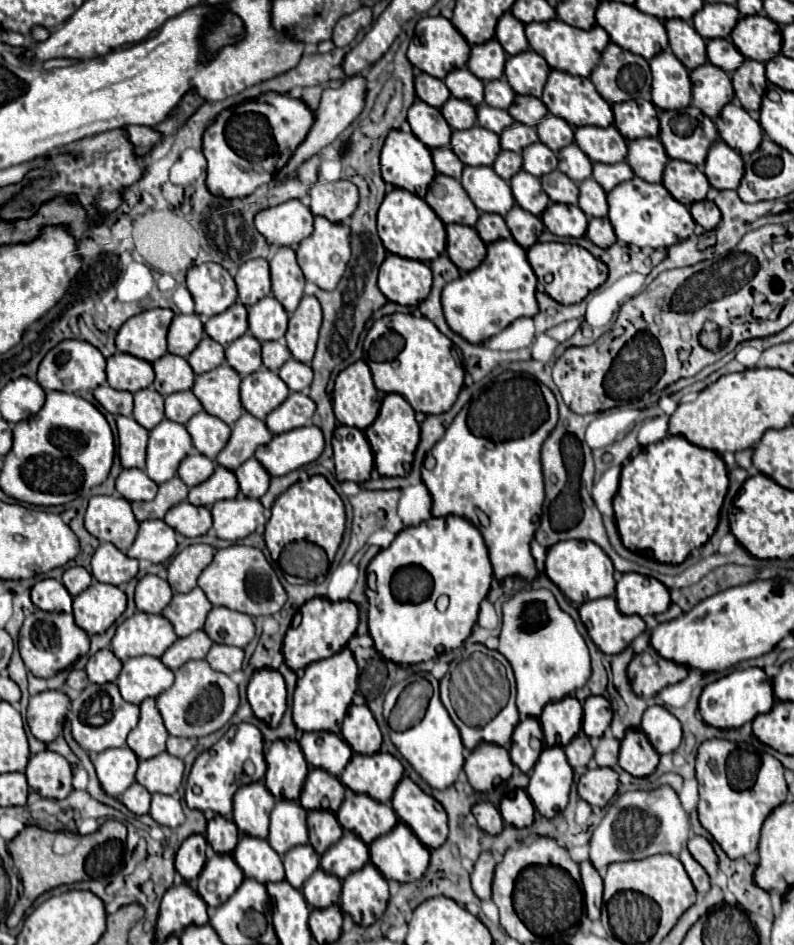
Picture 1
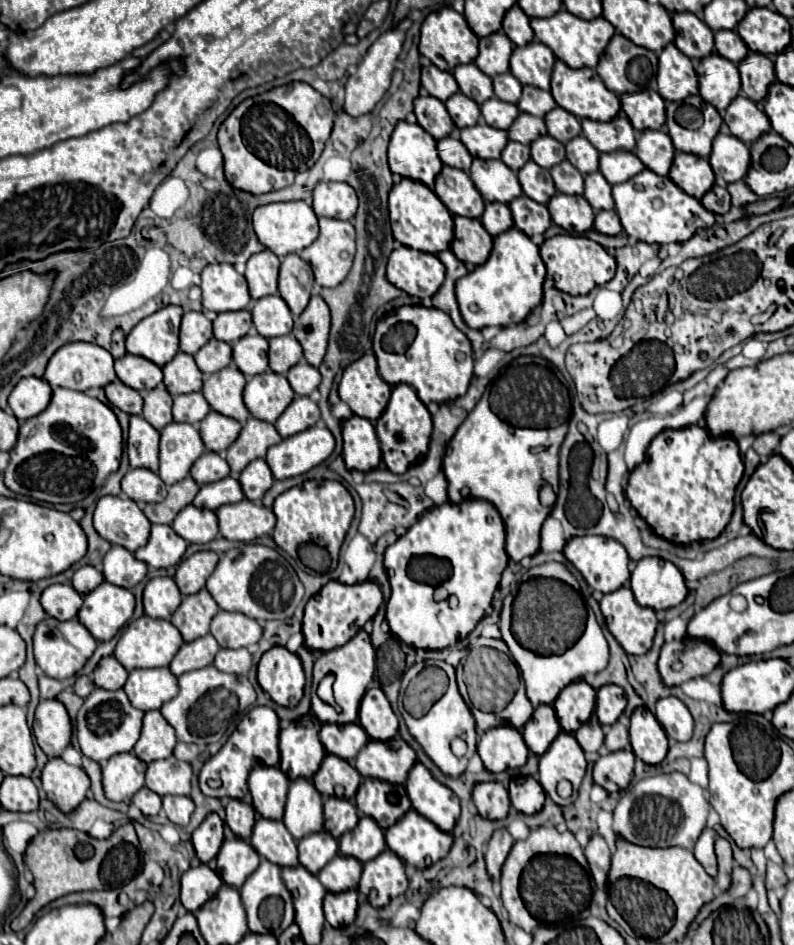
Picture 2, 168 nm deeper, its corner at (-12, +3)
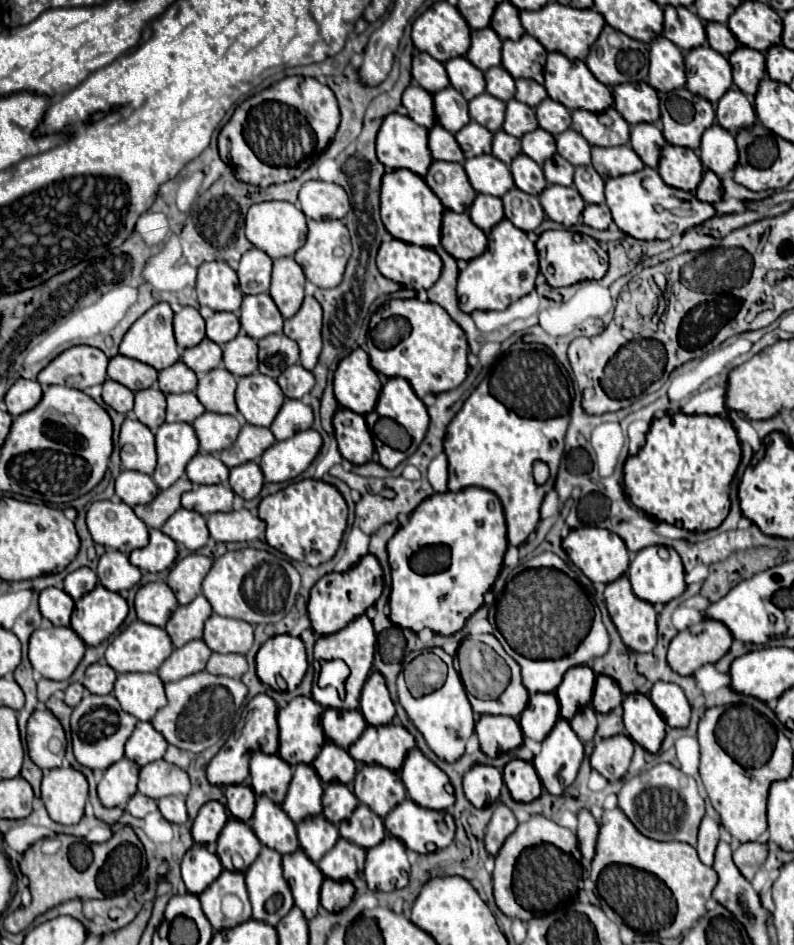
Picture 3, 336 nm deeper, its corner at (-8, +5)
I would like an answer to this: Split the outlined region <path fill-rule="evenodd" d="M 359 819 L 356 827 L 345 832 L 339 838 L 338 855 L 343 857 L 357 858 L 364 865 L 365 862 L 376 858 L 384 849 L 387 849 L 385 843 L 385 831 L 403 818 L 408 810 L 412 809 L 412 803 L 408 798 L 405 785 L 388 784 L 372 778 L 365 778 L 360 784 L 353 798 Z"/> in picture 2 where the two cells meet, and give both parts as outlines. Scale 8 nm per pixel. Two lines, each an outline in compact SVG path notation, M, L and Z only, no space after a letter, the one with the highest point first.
M372 778L363 779L353 803L357 813L373 818L383 831L412 809L405 785L388 784Z
M361 814L356 827L345 832L338 844L338 855L357 858L363 865L387 849L385 831L381 830L373 818Z

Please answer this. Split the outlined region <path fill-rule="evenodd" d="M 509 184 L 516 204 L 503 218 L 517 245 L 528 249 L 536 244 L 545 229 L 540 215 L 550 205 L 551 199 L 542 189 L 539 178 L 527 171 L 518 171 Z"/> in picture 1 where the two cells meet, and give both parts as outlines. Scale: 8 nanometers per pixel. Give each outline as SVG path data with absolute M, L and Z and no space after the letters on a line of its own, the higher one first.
M518 171L509 184L516 204L529 213L540 216L551 203L551 199L541 187L539 178L527 171Z
M517 204L513 205L503 218L505 224L508 225L509 233L520 248L531 248L545 229L540 216L521 209Z

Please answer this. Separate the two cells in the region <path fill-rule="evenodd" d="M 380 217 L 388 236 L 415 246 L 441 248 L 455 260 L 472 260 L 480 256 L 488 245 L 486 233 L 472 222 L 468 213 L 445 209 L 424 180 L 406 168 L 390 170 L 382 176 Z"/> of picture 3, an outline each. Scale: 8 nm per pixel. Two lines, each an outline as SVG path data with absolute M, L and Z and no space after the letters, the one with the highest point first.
M402 168L402 170L390 170L382 176L380 217L388 236L407 244L438 250L441 245L440 231L444 210L436 194L416 173Z
M445 209L442 215L440 248L455 260L469 261L480 256L486 245L487 235L480 230L468 213L453 212Z

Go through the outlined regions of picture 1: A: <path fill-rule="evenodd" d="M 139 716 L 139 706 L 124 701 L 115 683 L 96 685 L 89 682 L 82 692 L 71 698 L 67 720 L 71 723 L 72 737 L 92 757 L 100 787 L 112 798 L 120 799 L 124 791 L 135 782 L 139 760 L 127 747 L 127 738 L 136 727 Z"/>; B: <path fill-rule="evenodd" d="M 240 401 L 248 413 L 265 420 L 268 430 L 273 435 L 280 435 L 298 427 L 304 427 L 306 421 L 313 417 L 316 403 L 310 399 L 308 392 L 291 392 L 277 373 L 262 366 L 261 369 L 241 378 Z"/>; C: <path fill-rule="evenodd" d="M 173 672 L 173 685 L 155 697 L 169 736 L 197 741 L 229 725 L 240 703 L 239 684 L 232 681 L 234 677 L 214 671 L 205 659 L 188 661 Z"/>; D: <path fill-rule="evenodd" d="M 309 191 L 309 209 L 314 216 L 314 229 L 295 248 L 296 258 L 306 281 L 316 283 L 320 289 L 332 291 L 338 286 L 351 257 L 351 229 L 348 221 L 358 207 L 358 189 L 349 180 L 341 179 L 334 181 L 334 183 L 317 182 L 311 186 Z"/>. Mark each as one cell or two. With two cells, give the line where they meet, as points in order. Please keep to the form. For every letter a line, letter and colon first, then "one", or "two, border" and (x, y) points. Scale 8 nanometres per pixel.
A: two, border (126, 746), (106, 748), (91, 756)
B: two, border (291, 392), (265, 417), (265, 420)
C: one
D: two, border (314, 216), (319, 215), (334, 222), (342, 221), (347, 223)

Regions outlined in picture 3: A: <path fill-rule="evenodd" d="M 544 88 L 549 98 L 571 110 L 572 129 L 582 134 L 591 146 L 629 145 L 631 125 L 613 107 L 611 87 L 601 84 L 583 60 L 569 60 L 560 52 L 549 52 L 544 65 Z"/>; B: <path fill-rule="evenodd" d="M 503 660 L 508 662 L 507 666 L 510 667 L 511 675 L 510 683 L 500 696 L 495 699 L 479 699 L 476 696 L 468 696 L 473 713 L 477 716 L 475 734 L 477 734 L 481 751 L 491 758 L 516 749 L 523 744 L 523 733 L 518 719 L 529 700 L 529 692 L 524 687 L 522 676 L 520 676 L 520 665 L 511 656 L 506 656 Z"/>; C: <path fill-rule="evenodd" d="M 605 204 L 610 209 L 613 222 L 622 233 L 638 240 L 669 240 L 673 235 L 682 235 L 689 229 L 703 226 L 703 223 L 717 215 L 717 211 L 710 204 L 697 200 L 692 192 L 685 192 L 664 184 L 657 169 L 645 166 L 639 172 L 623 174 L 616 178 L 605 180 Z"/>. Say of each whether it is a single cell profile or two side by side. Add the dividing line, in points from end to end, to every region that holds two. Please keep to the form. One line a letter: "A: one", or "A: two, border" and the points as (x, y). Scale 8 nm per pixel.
A: two, border (612, 107), (607, 107), (602, 111), (589, 111), (581, 108), (571, 111)
B: two, border (477, 717), (480, 714), (502, 714), (511, 715), (517, 720)
C: one

